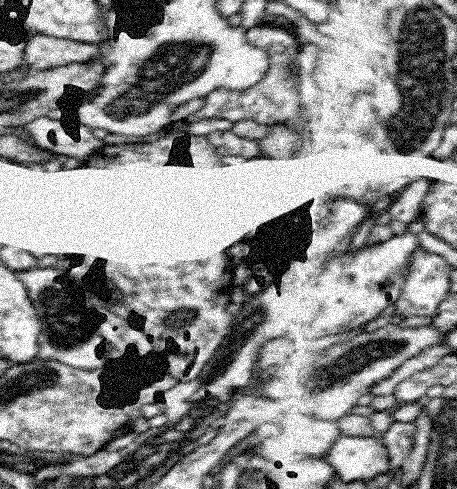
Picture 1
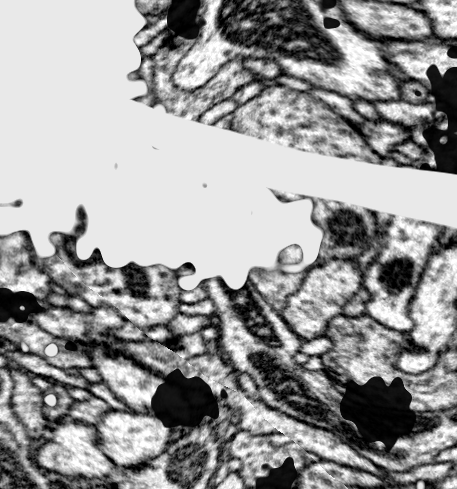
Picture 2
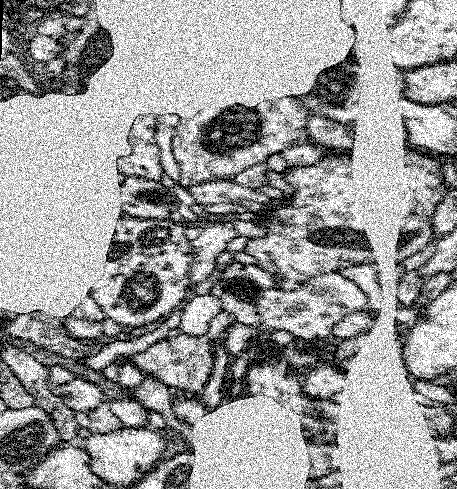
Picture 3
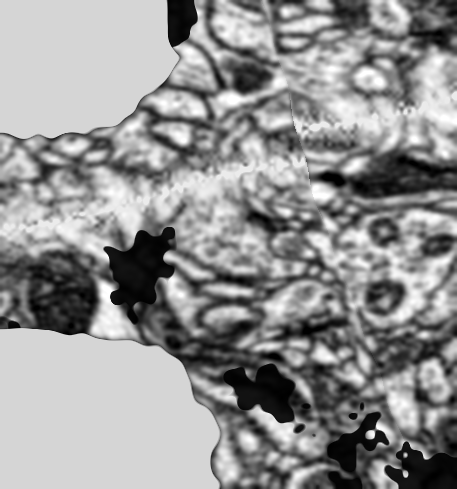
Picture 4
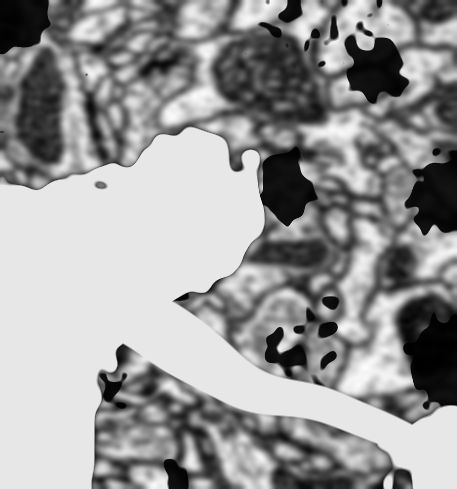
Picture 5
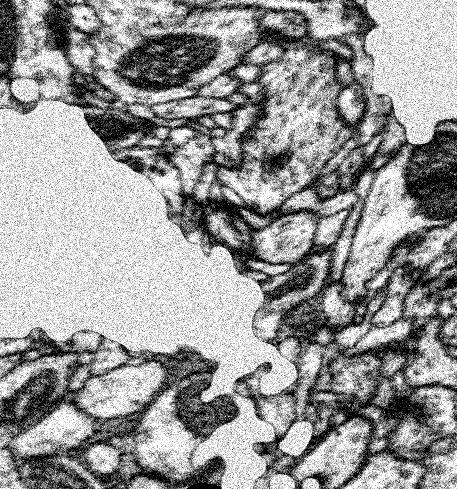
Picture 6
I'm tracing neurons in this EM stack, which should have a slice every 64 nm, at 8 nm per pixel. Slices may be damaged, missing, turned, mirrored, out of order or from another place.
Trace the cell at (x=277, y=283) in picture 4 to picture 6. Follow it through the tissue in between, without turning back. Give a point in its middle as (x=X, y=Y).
(x=229, y=195)

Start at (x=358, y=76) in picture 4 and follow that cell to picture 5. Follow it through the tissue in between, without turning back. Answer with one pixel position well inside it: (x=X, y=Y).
(x=117, y=118)

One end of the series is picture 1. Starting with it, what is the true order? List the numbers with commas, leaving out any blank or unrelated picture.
1, 2, 5, 3, 6, 4

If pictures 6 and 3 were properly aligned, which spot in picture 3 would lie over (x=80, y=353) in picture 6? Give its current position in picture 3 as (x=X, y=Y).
(x=76, y=407)

